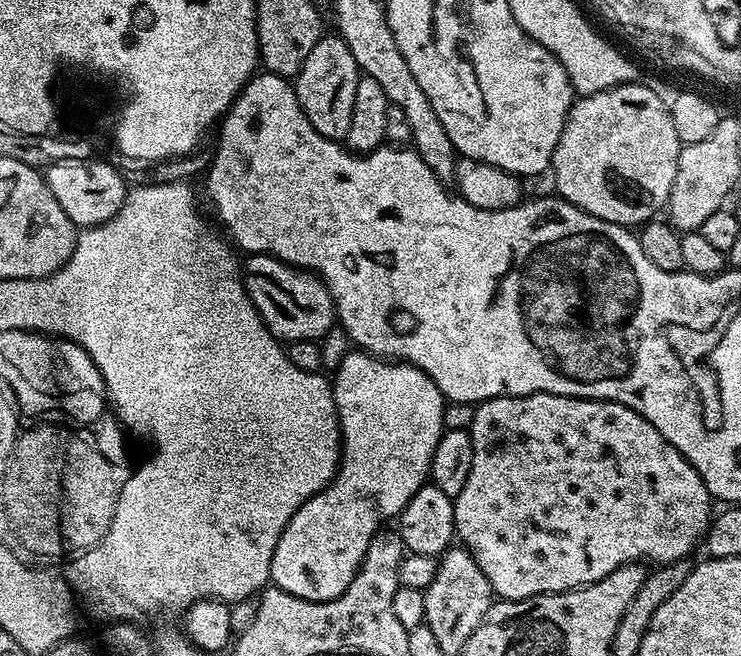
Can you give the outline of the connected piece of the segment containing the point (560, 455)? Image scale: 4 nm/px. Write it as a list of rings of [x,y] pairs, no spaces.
[[[535,392],[529,396],[499,396],[483,400],[475,405],[471,433],[474,446],[474,462],[470,466],[470,478],[462,486],[462,494],[454,498],[454,522],[459,543],[472,553],[474,562],[486,574],[493,593],[502,600],[521,600],[531,596],[544,596],[547,592],[568,592],[584,584],[593,584],[606,574],[618,570],[618,566],[633,562],[656,560],[657,565],[673,564],[675,560],[691,557],[696,543],[708,535],[708,525],[714,519],[714,497],[708,493],[698,470],[678,449],[670,446],[642,414],[609,400],[583,400],[577,396],[559,396]]]

